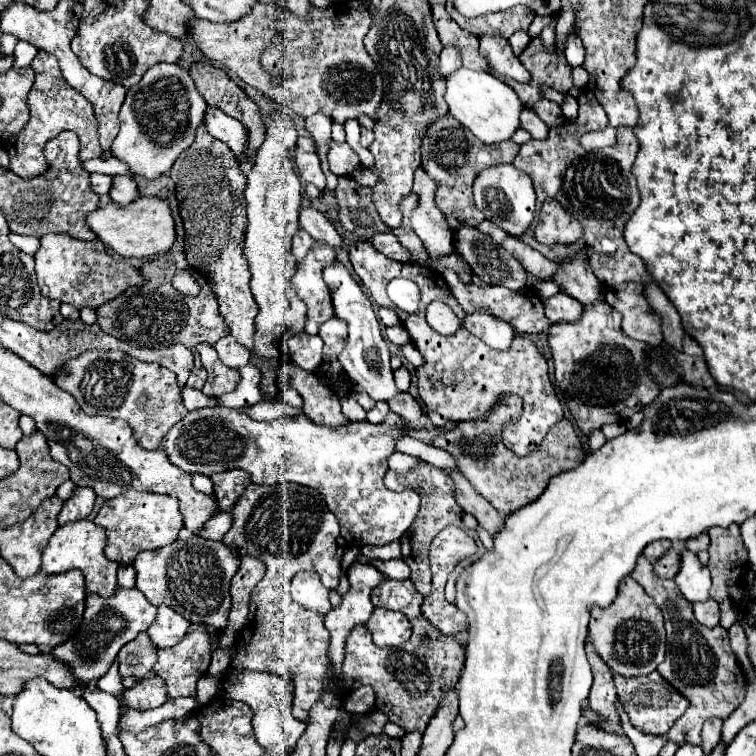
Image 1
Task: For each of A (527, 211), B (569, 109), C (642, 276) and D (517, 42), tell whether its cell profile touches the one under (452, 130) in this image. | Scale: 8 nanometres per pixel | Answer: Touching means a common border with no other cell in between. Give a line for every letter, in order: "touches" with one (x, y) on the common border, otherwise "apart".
A: touches (473, 182)
B: apart
C: touches (517, 153)
D: apart

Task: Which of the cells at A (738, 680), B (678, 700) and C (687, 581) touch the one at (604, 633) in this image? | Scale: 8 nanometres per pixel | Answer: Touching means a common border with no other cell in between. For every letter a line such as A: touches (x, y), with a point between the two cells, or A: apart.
A: touches (661, 613)
B: touches (633, 675)
C: apart

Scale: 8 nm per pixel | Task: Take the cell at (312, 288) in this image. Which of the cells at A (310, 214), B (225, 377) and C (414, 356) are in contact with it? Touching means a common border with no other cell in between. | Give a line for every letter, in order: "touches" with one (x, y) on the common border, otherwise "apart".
A: touches (325, 243)
B: apart
C: apart

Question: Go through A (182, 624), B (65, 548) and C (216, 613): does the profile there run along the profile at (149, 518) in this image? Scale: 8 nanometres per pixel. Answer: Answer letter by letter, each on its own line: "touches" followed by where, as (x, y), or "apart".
A: apart
B: touches (106, 543)
C: touches (153, 549)

